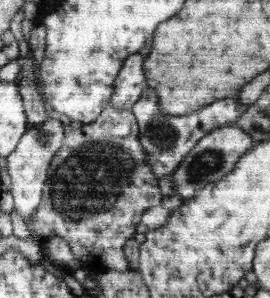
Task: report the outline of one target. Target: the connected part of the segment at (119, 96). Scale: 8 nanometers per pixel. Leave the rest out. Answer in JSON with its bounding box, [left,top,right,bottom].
[111,52,148,110]

